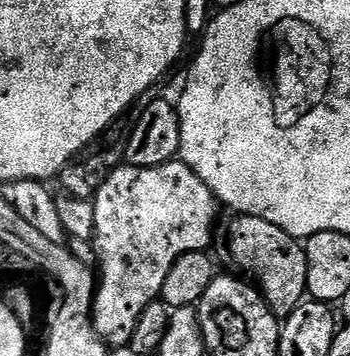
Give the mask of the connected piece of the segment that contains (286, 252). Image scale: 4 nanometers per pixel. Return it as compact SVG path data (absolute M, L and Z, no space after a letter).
M247 214L231 219L230 227L226 230L226 250L234 261L233 269L243 270L238 272L262 291L263 298L277 318L285 320L307 297L308 260L303 243L297 238L290 238L288 232L268 224L266 220Z

